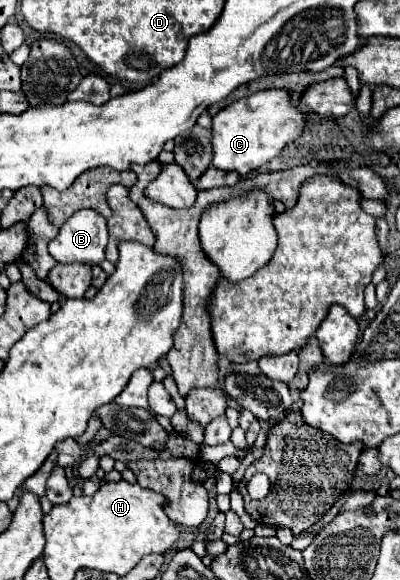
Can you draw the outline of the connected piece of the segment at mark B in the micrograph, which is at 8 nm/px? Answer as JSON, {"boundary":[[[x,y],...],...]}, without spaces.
{"boundary":[[[83,209],[61,225],[57,237],[49,243],[49,253],[59,263],[99,265],[105,259],[105,247],[107,221],[99,213]]]}

